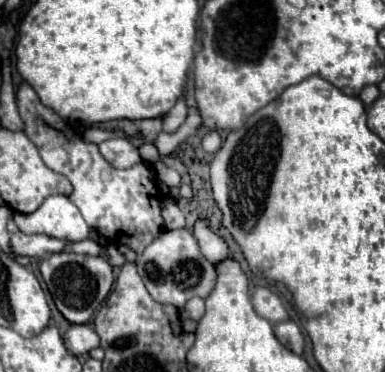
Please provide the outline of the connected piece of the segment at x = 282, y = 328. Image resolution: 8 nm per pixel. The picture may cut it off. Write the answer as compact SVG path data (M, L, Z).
M284 321L284 323L276 323L274 325L276 337L280 339L280 343L284 343L288 349L292 349L294 353L302 355L304 351L304 337L300 327L294 321Z

